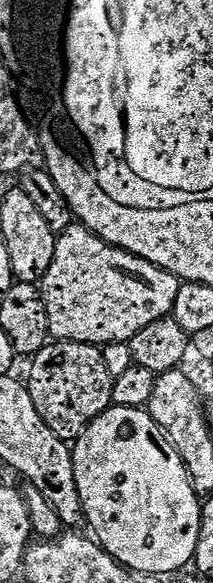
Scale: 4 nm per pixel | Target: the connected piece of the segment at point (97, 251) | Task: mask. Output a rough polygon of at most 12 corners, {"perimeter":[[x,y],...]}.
{"perimeter":[[84,225],[43,282],[54,338],[106,347],[174,312],[178,277]]}

